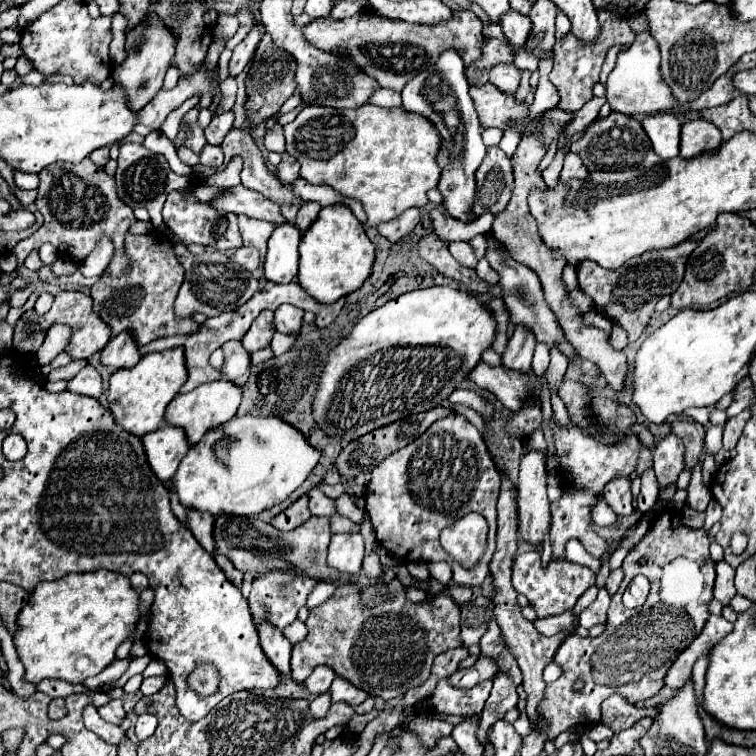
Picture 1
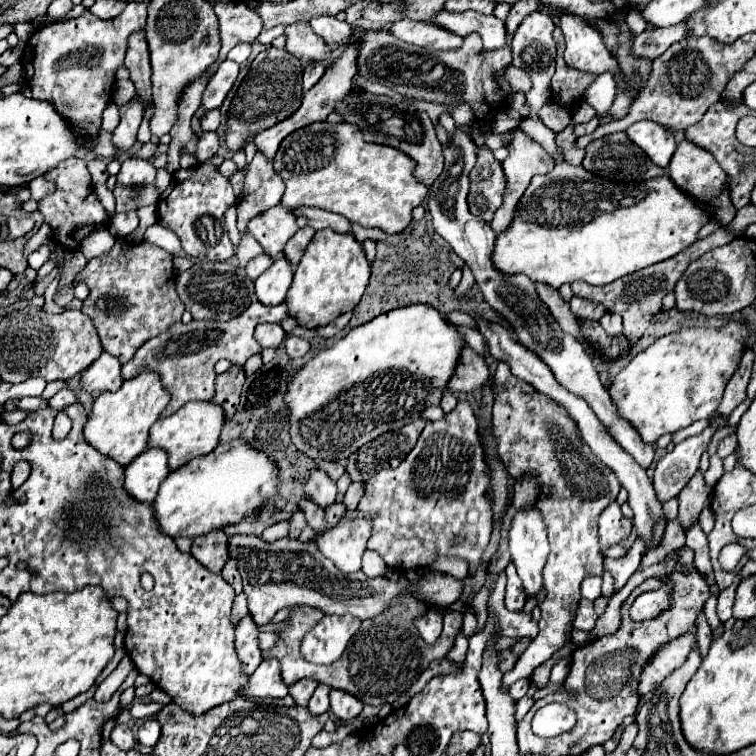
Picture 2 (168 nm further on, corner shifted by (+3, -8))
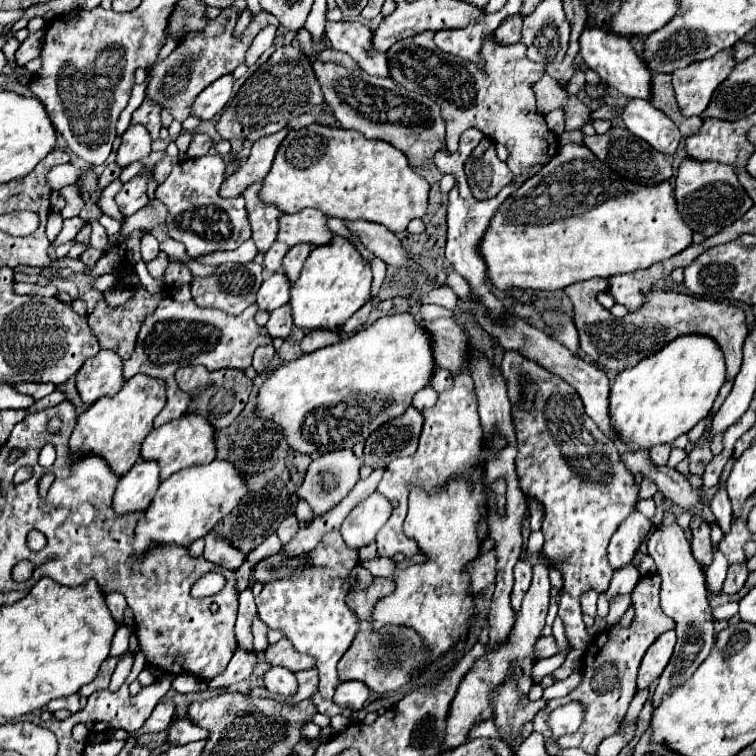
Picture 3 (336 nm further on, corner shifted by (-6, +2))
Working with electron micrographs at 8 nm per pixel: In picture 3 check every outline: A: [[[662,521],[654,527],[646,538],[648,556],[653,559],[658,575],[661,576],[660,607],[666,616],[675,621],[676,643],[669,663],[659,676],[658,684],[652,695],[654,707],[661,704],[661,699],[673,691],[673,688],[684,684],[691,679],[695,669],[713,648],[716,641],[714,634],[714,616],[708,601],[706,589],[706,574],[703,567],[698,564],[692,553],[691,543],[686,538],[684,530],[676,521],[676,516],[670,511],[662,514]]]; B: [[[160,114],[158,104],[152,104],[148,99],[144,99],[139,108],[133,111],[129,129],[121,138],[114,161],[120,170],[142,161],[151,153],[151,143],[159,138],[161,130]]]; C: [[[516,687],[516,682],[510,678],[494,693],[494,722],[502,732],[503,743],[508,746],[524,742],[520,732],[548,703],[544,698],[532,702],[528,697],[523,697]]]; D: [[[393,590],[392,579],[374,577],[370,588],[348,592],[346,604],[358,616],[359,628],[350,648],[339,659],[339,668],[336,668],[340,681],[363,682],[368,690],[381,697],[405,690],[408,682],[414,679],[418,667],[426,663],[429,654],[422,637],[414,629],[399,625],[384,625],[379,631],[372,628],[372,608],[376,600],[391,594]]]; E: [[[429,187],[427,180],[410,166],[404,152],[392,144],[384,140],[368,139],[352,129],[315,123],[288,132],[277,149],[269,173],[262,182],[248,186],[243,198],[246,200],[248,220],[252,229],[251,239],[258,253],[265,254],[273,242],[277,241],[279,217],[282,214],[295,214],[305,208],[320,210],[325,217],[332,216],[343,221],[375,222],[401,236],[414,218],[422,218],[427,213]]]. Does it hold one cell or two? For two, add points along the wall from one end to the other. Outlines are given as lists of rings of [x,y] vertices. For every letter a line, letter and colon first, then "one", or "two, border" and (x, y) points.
A: one
B: two, border (130, 124), (139, 123), (152, 140)
C: one
D: one
E: two, border (262, 182), (257, 195), (264, 202), (274, 205), (282, 213)

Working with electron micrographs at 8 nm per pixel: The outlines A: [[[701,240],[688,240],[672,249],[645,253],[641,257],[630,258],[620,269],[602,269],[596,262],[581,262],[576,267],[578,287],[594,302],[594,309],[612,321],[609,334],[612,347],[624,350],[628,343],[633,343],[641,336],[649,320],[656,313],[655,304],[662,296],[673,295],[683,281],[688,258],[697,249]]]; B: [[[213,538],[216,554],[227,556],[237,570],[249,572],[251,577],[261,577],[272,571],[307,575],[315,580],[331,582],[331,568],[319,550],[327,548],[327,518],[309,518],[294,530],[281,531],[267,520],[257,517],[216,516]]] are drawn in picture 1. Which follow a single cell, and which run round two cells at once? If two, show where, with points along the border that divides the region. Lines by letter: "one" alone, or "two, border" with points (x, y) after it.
A: two, border (612, 323), (616, 322), (620, 325), (626, 333), (628, 342)
B: one

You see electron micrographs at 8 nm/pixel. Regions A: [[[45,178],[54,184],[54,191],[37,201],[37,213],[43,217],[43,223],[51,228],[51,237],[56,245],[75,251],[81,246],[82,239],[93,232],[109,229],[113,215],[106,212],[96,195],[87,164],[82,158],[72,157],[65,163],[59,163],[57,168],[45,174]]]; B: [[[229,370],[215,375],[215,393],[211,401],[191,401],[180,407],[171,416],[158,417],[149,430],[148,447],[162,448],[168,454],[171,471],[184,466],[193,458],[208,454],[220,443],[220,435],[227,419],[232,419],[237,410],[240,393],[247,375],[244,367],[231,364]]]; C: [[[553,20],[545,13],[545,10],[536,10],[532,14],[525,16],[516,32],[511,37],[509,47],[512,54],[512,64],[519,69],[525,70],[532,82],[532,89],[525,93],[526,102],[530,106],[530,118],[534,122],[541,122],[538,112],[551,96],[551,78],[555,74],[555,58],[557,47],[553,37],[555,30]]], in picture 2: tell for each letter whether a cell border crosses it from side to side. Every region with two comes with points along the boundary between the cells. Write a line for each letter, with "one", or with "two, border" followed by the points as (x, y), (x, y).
A: one
B: two, border (211, 401), (222, 410), (222, 413), (227, 418)
C: one

